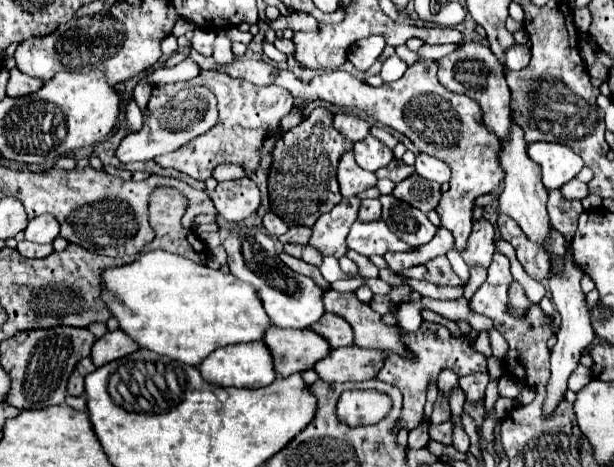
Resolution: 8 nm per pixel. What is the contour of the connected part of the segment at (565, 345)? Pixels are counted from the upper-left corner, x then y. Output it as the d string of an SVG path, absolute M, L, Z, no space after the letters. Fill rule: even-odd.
M567 246L565 260L569 260L569 268L565 268L565 276L553 276L549 280L549 290L551 290L555 308L561 314L561 328L557 332L557 344L551 350L551 380L549 380L549 386L547 386L545 412L551 412L557 406L557 402L563 398L563 394L567 390L567 378L573 372L573 368L577 366L577 362L581 358L581 352L585 348L589 348L591 342L595 340L595 332L593 332L593 328L589 324L589 316L585 316L585 304L583 304L585 294L579 288L581 270L573 264L573 254L571 254L569 246Z

